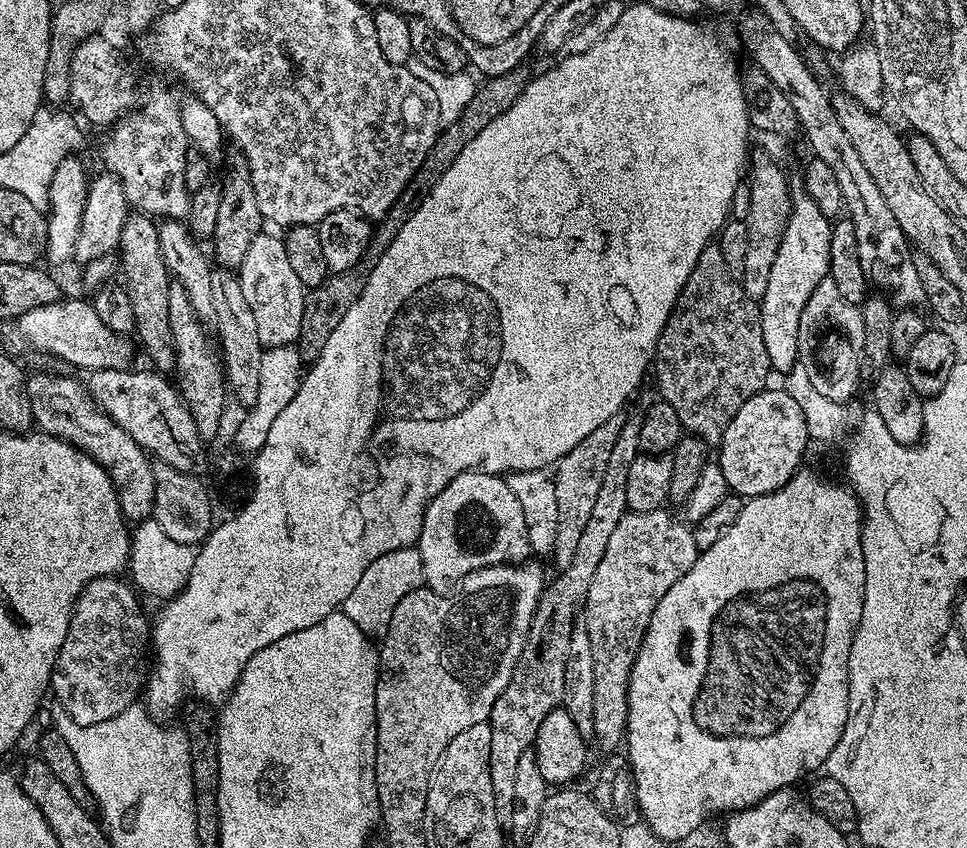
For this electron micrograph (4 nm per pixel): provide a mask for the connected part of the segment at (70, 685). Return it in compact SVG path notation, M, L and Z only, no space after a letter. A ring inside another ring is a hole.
M103 576L97 580L92 580L80 591L80 596L76 599L76 605L72 611L70 618L70 626L66 630L66 640L62 642L62 650L56 659L56 665L52 671L50 681L50 692L54 697L55 703L61 704L64 707L64 712L75 724L82 726L94 726L94 722L106 722L106 718L114 718L114 714L122 714L122 710L126 710L132 704L137 703L138 697L141 695L142 689L146 684L146 668L144 672L144 659L149 659L150 656L150 620L144 617L144 612L140 609L140 604L136 601L137 593L134 591L131 583L123 584L120 578L116 576Z

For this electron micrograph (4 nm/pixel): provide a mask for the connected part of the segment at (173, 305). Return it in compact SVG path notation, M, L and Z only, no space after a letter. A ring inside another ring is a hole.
M175 279L170 283L169 309L170 338L174 342L176 351L174 384L194 418L194 426L198 426L198 434L205 442L212 442L212 439L219 434L220 423L224 420L226 381L222 360L214 351L214 344L210 336L210 341L208 341L208 336L204 333L203 328L205 325L191 306L186 290L180 281ZM212 348L214 353L212 353Z

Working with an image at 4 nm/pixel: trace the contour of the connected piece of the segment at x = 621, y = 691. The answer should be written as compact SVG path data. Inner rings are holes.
M659 508L649 512L629 512L618 522L614 535L606 546L606 554L602 554L602 562L598 562L598 570L594 570L594 579L590 581L590 590L582 605L582 623L586 626L586 634L590 634L590 658L594 658L594 730L592 736L596 740L596 748L603 754L612 754L616 748L625 743L628 730L628 683L632 667L636 661L638 650L642 646L642 638L650 626L650 618L662 602L662 594L678 582L694 566L698 549L694 542L692 528L683 519L674 517L668 510Z

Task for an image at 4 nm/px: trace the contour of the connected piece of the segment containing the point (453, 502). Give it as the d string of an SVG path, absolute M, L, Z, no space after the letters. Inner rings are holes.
M485 472L458 474L458 478L451 480L446 490L442 490L428 503L422 518L418 547L422 558L424 584L441 594L449 591L448 580L456 580L467 572L479 573L499 564L519 564L530 556L526 518L522 518L522 506L518 506L518 498L514 498L503 475L491 476Z

